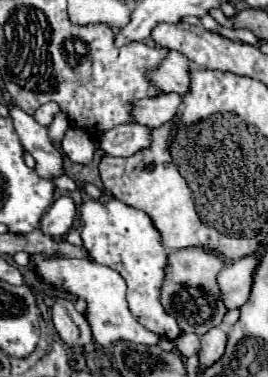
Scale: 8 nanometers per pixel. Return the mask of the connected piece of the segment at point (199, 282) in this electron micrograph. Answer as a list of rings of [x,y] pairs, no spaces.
[[[186,247],[178,249],[168,255],[166,259],[166,277],[160,289],[162,307],[176,317],[182,333],[196,333],[202,335],[212,327],[222,323],[226,313],[224,303],[220,301],[220,291],[216,289],[216,273],[224,267],[222,257],[210,251],[202,251],[200,247]]]

